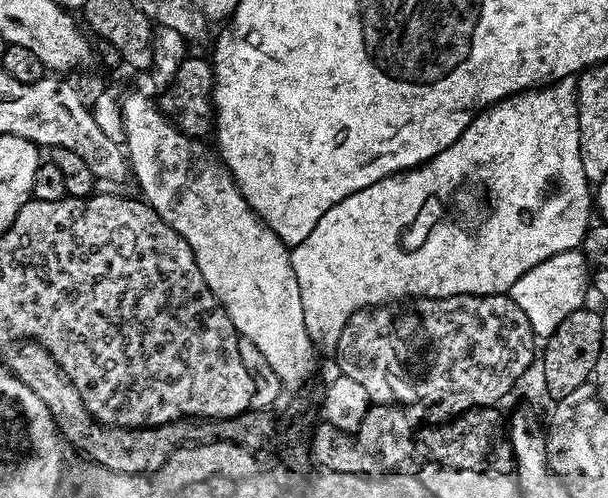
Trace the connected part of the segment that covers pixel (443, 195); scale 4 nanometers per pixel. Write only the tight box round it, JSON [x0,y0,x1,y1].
[291,81,591,347]

